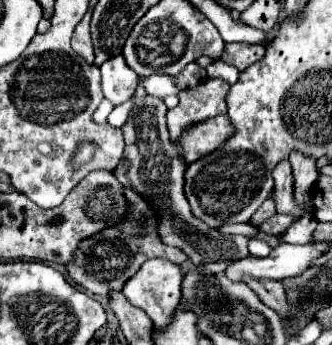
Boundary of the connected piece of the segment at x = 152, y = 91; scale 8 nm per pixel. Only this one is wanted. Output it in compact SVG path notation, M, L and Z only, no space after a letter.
M160 74L148 76L148 78L142 78L142 84L144 84L144 88L146 88L146 92L148 92L150 96L166 98L166 96L170 96L170 94L178 94L178 92L180 92L180 90L176 88L172 76L160 76Z

